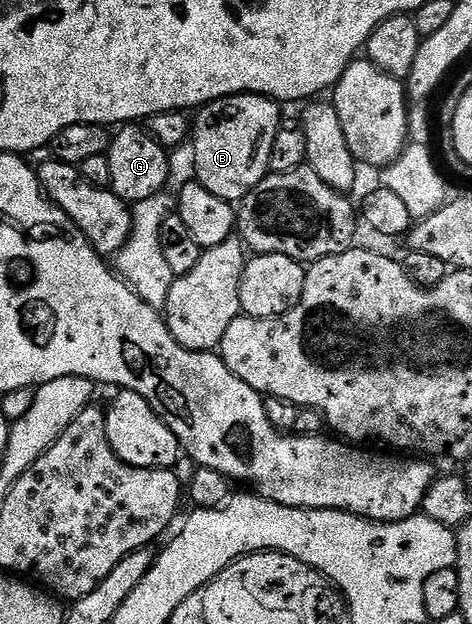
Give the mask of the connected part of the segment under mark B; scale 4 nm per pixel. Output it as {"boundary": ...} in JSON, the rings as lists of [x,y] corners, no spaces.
{"boundary":[[[256,93],[224,97],[203,106],[192,125],[195,180],[212,195],[241,202],[269,172],[273,140],[283,120],[280,109],[279,102]]]}

